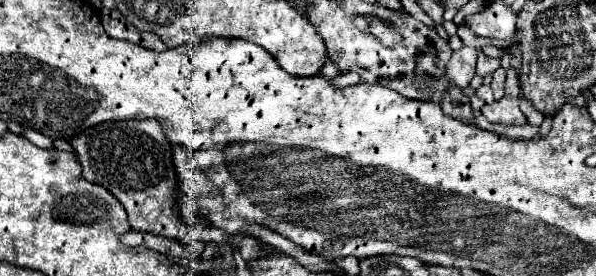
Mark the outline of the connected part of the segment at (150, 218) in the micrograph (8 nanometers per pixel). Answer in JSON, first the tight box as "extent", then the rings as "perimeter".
{"extent":[69,121,219,243],"perimeter":[[[107,121],[81,131],[79,135],[71,137],[69,143],[75,149],[77,159],[81,159],[83,177],[109,189],[123,203],[133,229],[171,237],[171,219],[175,219],[175,231],[181,233],[181,237],[177,235],[177,239],[185,243],[187,233],[191,241],[219,239],[219,231],[211,229],[211,223],[199,221],[191,225],[183,221],[179,213],[181,189],[175,165],[171,161],[171,143],[167,141],[167,135],[163,133],[159,121]]]}

